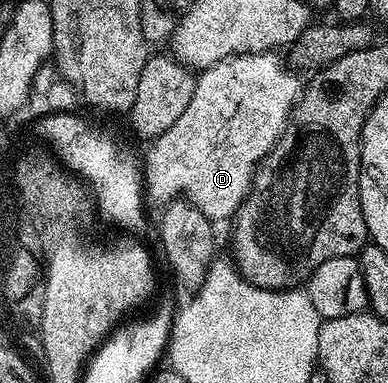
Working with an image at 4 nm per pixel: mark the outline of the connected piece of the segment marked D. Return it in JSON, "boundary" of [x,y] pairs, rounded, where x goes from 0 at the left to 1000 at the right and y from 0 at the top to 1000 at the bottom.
{"boundary":[[[693,133],[686,138],[626,138],[611,149],[588,149],[580,159],[552,164],[552,175],[523,183],[503,204],[505,225],[497,245],[490,251],[490,269],[482,272],[479,285],[469,300],[451,313],[448,326],[436,339],[394,366],[379,384],[381,413],[369,413],[369,480],[376,486],[376,514],[384,527],[405,540],[420,540],[466,514],[485,525],[500,540],[510,540],[510,551],[521,551],[521,561],[531,561],[539,577],[564,582],[564,577],[585,580],[590,572],[606,569],[608,556],[619,548],[619,533],[639,517],[642,504],[649,501],[649,475],[660,467],[660,446],[670,439],[673,420],[691,407],[691,397],[709,389],[716,371],[724,366],[727,350],[722,345],[732,337],[732,324],[745,324],[747,308],[755,303],[763,266],[771,264],[776,243],[784,240],[789,222],[758,183],[742,180],[737,162],[722,151],[724,141],[711,133]]]}

